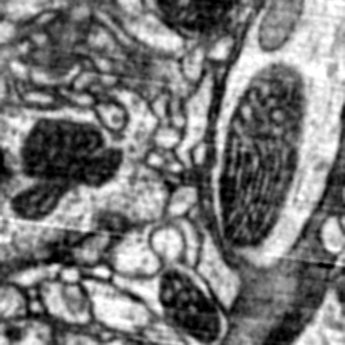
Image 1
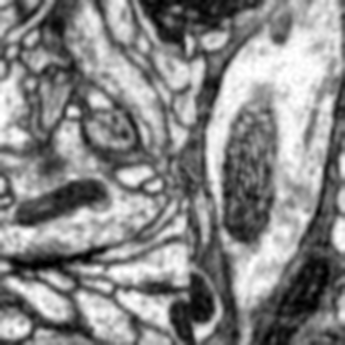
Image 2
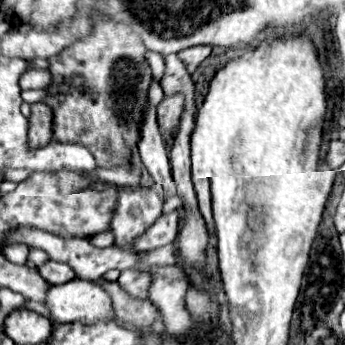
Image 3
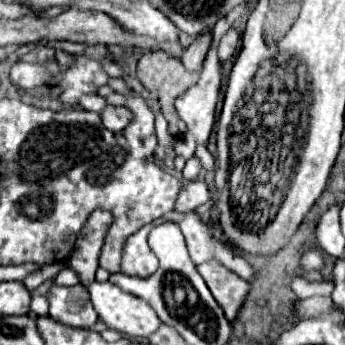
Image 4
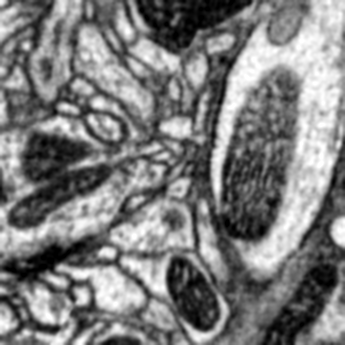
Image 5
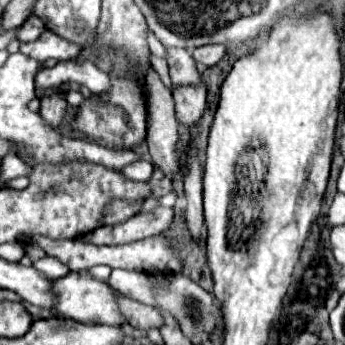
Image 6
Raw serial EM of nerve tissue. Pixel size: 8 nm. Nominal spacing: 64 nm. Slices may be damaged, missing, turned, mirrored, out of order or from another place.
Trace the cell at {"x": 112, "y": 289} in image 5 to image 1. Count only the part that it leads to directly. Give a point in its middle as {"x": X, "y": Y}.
{"x": 118, "y": 312}

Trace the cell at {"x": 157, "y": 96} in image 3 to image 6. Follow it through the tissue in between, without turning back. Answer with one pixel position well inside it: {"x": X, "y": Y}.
{"x": 160, "y": 66}

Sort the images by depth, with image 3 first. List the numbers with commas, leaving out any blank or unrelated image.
3, 6, 2, 5, 1, 4

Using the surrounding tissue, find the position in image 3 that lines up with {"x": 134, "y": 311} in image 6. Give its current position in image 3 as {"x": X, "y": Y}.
{"x": 136, "y": 314}

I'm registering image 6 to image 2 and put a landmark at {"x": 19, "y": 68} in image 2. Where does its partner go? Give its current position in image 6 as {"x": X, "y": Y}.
{"x": 20, "y": 59}

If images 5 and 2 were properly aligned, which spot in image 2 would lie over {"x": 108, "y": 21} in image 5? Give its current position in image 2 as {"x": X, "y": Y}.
{"x": 117, "y": 22}

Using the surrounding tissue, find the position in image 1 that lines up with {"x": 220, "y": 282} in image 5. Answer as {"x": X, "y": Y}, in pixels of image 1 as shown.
{"x": 218, "y": 295}

